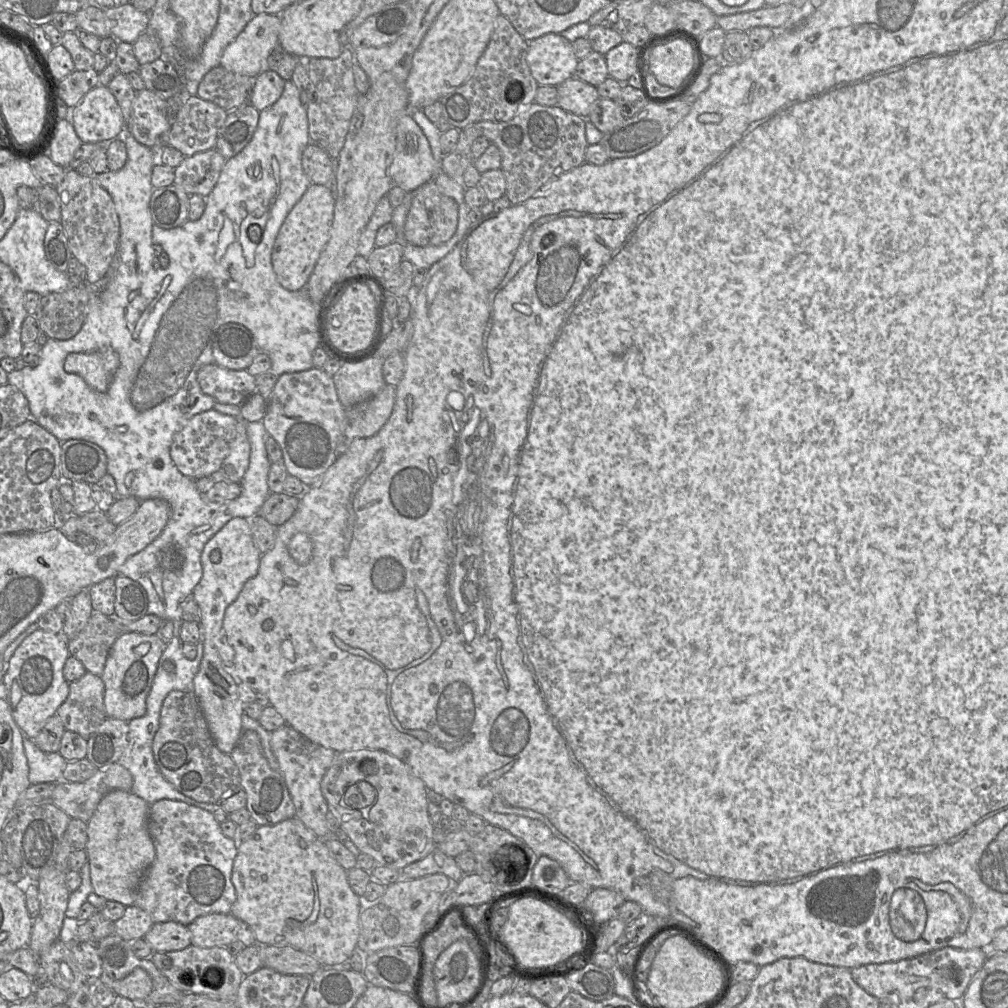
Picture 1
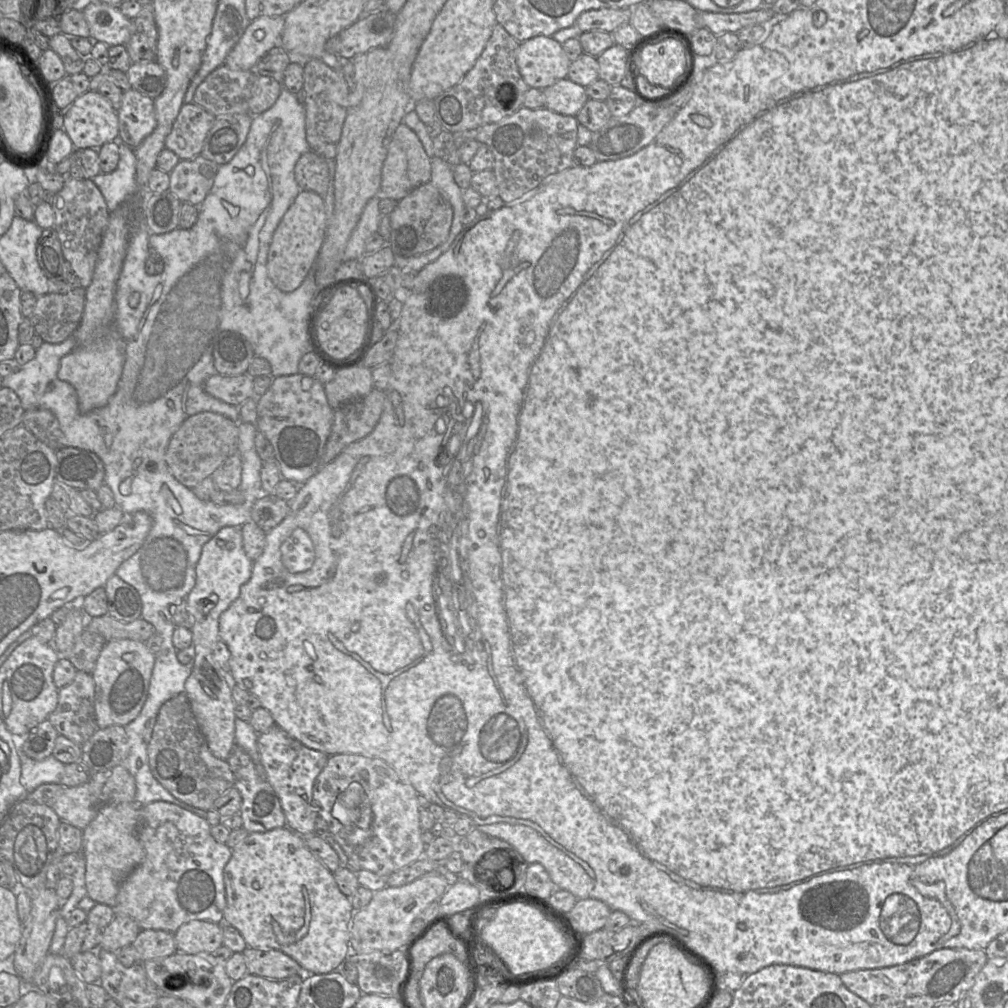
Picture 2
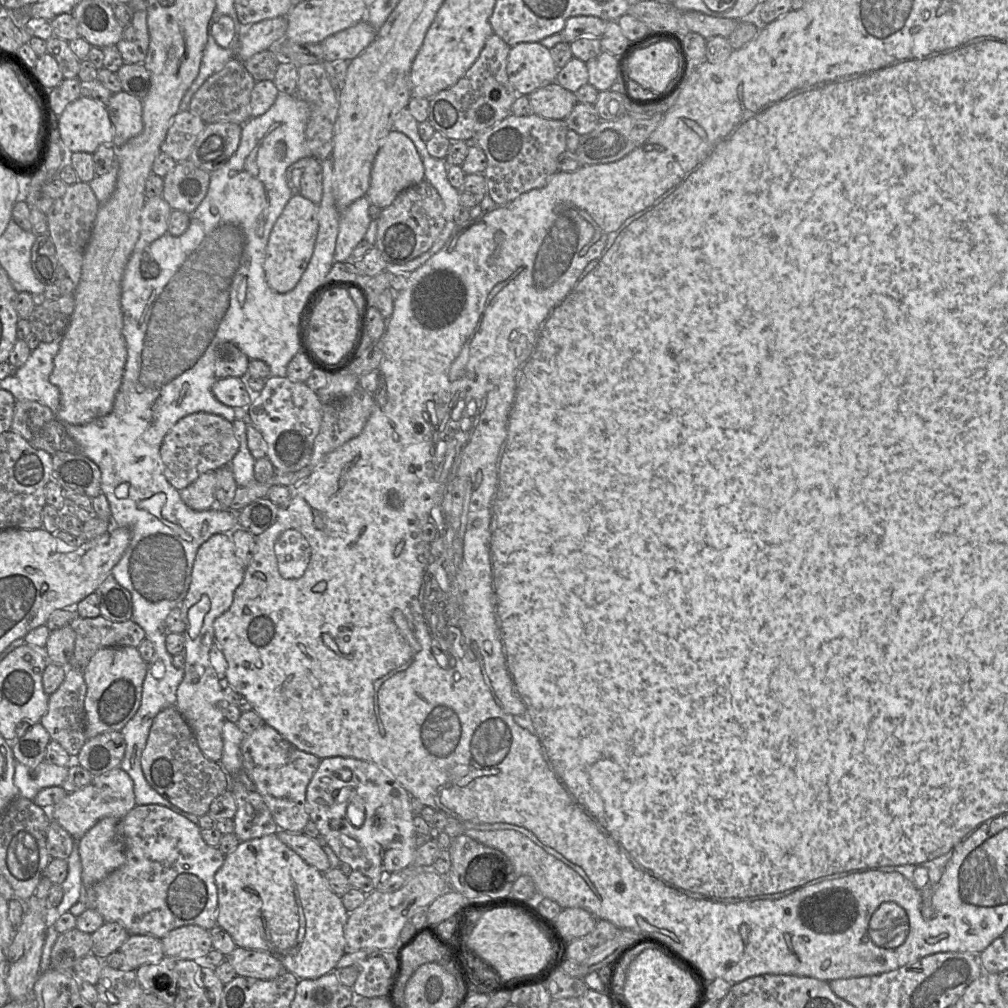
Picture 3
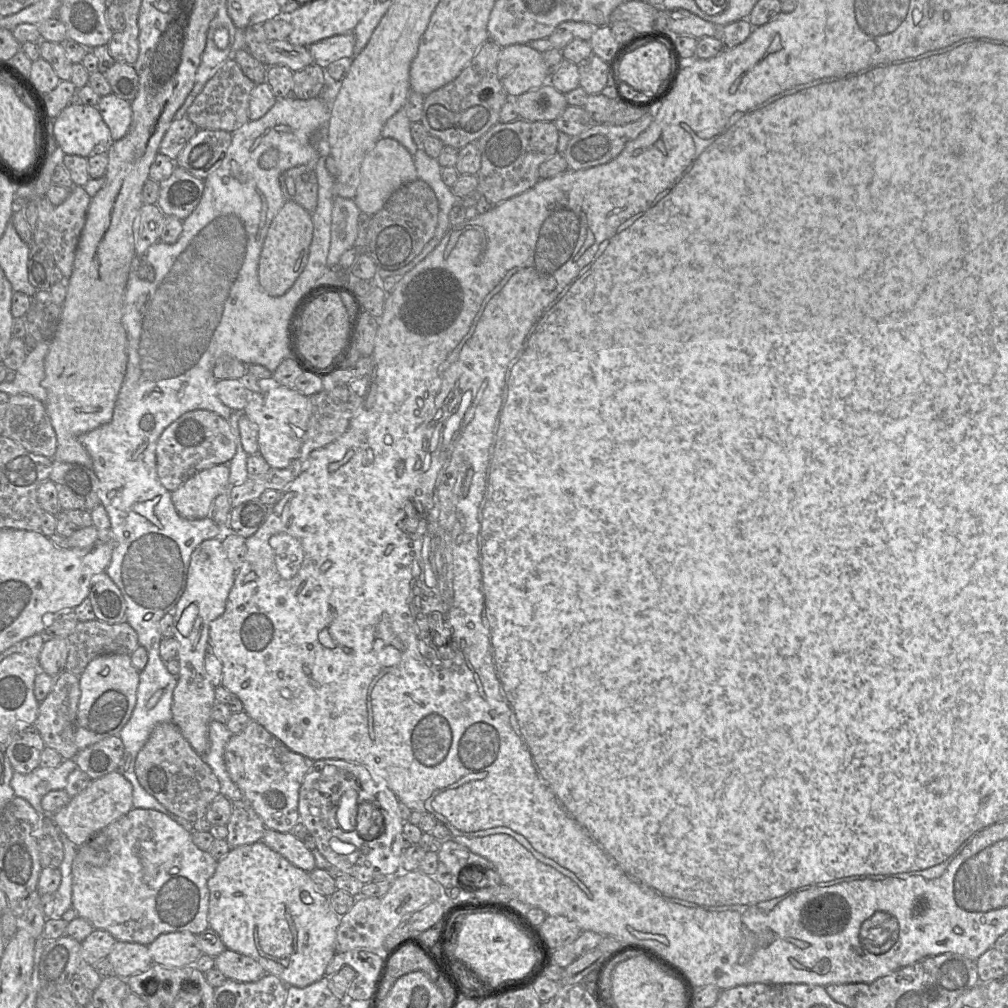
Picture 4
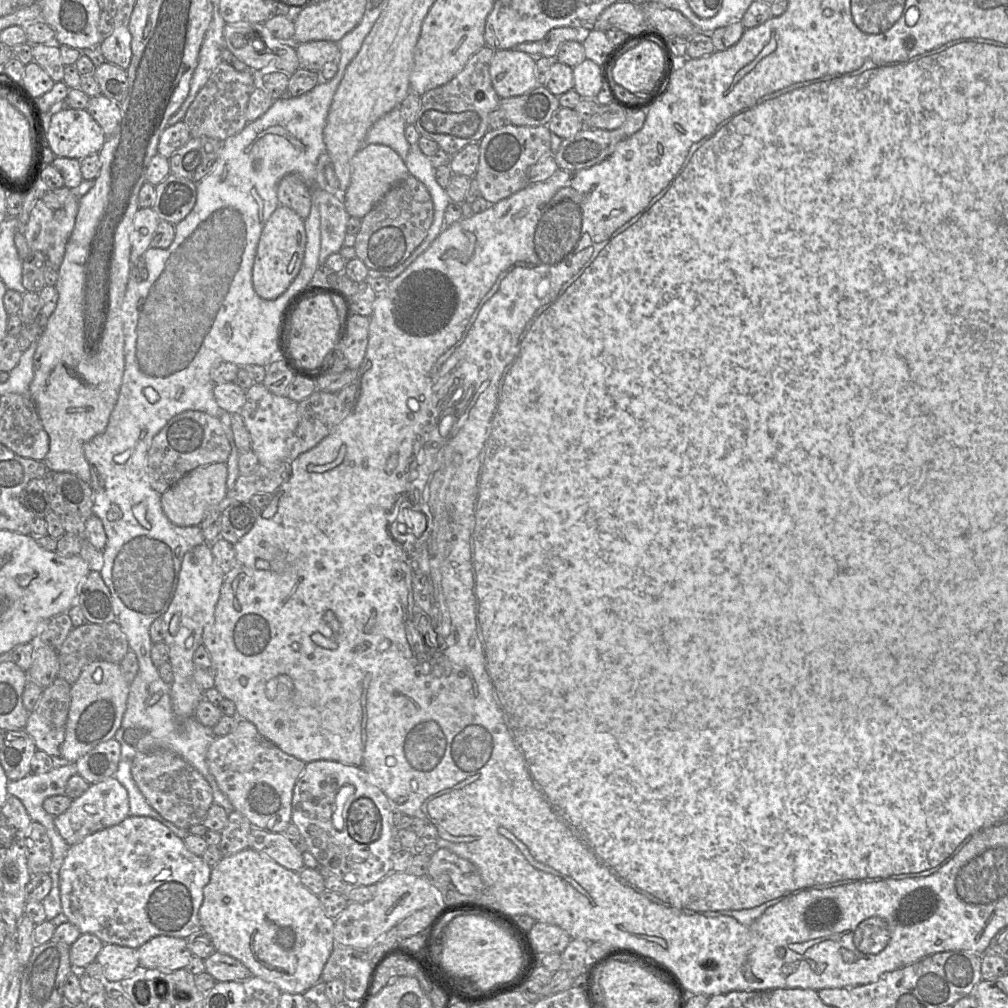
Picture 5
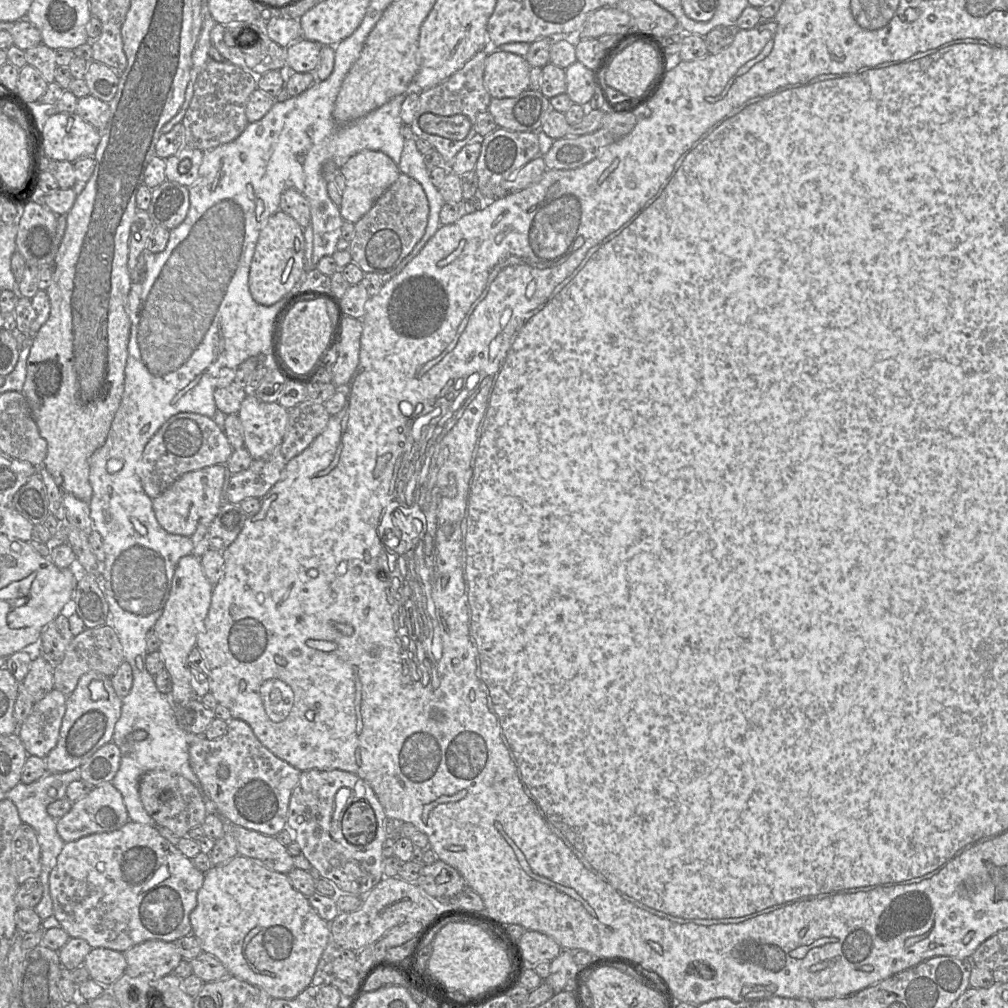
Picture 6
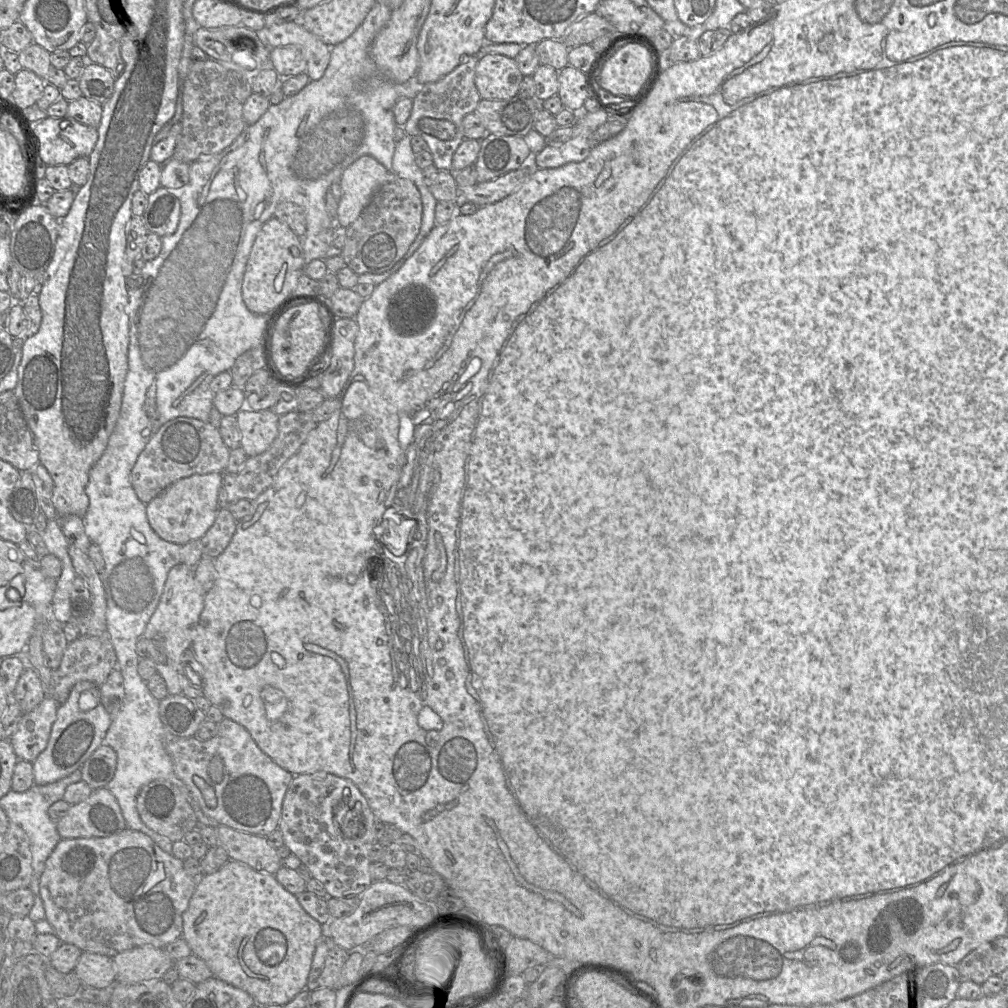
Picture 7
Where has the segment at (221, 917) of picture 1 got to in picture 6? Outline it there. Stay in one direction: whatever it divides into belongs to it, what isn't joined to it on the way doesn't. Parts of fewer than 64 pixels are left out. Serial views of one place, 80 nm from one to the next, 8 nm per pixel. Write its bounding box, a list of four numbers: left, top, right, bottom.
[124,940,183,978]

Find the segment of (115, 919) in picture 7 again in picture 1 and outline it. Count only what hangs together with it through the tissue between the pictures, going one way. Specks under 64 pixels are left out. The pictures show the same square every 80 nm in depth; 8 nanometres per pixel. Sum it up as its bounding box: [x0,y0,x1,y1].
[133,799,238,926]

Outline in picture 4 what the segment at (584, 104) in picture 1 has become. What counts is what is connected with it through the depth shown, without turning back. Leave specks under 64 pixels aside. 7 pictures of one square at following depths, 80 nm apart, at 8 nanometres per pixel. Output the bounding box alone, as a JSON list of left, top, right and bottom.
[509,83,568,122]

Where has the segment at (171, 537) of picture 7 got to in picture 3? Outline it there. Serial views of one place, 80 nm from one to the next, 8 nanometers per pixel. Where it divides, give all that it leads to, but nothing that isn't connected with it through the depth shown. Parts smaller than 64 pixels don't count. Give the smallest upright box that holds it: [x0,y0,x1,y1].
[179,471,216,511]

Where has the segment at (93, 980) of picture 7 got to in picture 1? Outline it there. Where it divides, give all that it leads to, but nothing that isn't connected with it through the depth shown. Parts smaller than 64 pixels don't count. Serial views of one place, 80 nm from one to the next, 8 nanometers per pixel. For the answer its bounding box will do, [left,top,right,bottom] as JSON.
[143,922,191,952]

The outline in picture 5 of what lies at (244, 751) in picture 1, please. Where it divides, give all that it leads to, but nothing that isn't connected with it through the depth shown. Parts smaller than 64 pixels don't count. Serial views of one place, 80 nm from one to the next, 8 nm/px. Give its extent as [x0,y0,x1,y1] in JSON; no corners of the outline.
[218,809,251,857]

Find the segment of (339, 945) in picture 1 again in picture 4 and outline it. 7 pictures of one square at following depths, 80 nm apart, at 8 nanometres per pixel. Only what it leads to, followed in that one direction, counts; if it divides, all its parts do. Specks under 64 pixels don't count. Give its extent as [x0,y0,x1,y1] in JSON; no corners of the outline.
[207,841,341,988]

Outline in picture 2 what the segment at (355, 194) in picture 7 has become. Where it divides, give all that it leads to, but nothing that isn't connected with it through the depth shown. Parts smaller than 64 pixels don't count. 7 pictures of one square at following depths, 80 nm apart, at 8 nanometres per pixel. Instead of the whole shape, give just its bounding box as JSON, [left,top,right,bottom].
[377,123,431,201]

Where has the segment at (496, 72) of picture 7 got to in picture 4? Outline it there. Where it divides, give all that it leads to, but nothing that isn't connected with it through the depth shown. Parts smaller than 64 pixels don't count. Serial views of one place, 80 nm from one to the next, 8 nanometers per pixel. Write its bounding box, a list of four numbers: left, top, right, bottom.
[497,44,549,98]

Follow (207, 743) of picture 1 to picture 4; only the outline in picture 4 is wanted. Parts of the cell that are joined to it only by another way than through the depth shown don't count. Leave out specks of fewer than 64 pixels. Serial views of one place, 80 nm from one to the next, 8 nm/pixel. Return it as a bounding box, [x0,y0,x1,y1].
[135,722,220,823]

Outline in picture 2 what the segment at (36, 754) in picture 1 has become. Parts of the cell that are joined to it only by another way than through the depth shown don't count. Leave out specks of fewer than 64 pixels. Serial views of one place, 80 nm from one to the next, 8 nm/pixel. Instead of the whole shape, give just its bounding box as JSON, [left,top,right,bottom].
[18,749,65,793]

